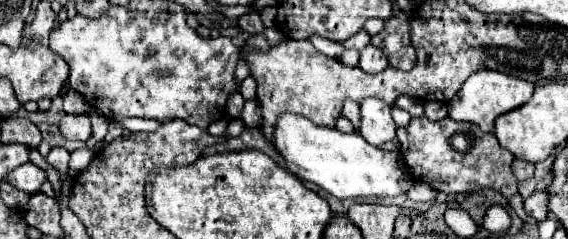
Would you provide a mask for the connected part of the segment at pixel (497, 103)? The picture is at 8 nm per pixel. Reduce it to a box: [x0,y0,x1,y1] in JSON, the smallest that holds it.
[448,70,534,132]

